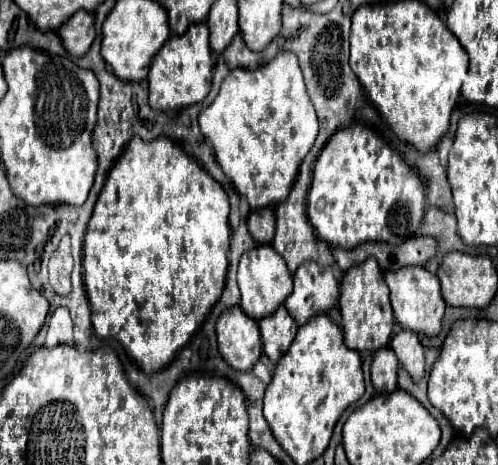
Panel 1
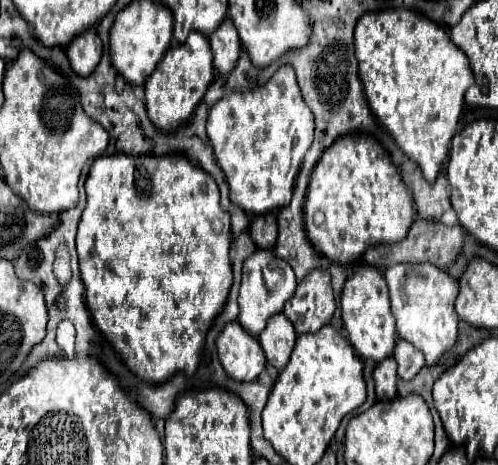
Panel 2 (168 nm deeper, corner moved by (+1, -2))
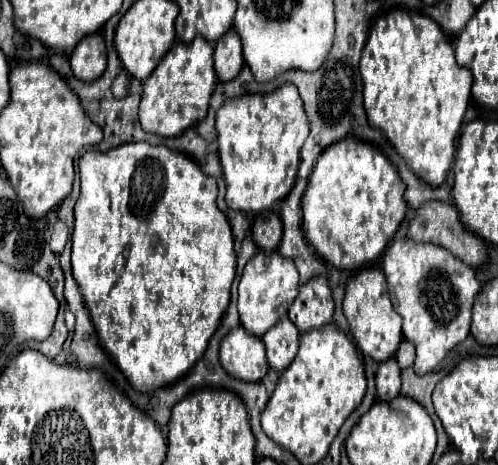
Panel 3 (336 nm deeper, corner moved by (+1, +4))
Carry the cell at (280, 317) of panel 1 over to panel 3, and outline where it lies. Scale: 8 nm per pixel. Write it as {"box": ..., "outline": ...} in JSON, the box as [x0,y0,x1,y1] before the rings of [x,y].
{"box":[262,318,298,374],"outline":[[[284,318],[280,320],[280,324],[276,324],[276,328],[272,328],[272,332],[266,332],[262,336],[262,342],[266,346],[266,356],[268,356],[268,364],[282,374],[288,364],[292,362],[292,358],[298,352],[298,330],[296,326]]]}

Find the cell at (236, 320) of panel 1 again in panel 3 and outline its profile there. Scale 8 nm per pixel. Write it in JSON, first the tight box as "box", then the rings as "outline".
{"box":[220,326,268,382],"outline":[[[242,326],[228,332],[220,344],[222,368],[244,382],[260,382],[268,372],[266,350],[260,338],[248,336]]]}

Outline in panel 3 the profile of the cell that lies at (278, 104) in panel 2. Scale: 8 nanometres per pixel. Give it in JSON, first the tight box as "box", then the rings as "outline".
{"box":[216,84,308,212],"outline":[[[292,84],[270,94],[244,94],[228,100],[216,116],[218,154],[226,180],[228,206],[240,212],[266,212],[294,186],[300,148],[308,136],[308,118]]]}

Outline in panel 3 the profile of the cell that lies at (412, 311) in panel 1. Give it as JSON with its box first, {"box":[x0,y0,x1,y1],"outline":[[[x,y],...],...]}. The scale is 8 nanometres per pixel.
{"box":[382,238,480,376],"outline":[[[396,238],[382,258],[388,292],[396,312],[402,316],[402,332],[416,346],[414,370],[418,376],[432,372],[438,362],[470,334],[472,306],[480,294],[474,270],[446,248],[432,242]]]}

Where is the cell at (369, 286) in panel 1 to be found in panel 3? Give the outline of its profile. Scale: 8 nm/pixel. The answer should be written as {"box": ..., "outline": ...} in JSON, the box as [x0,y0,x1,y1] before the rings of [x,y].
{"box":[344,268,402,362],"outline":[[[364,268],[346,284],[344,314],[348,318],[354,340],[364,356],[370,356],[376,362],[384,362],[396,354],[402,342],[402,318],[390,302],[388,286],[380,268]]]}

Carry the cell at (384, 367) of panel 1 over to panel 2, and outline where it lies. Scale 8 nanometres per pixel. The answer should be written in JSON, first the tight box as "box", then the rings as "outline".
{"box":[374,358,396,400],"outline":[[[384,358],[382,362],[378,362],[376,370],[374,370],[374,384],[376,384],[376,396],[378,400],[392,400],[396,398],[396,362],[394,358]]]}

